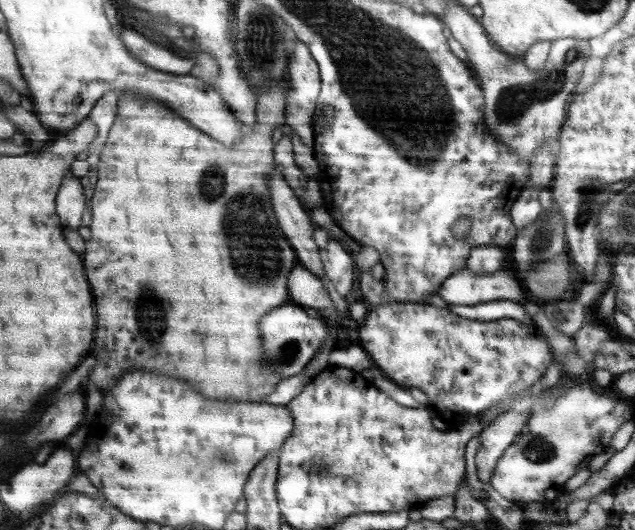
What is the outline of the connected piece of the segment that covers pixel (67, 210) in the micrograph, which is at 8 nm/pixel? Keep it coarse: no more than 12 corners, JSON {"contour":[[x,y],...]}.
{"contour":[[65,177],[58,197],[64,226],[81,230],[83,210],[89,204],[81,177]]}

